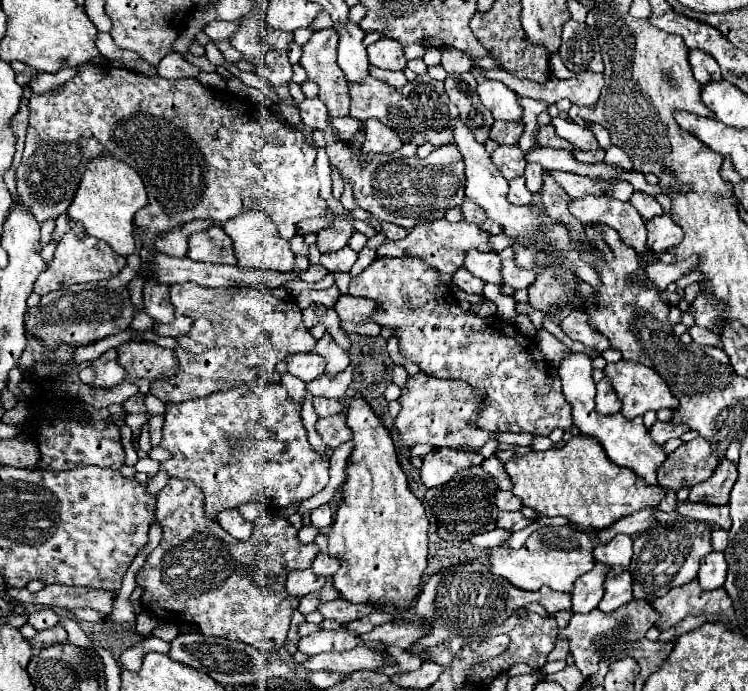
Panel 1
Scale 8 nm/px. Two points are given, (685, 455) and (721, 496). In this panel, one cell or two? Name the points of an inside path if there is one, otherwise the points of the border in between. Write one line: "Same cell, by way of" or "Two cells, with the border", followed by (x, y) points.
Two cells, with the border (691, 487), (713, 476), (724, 456)

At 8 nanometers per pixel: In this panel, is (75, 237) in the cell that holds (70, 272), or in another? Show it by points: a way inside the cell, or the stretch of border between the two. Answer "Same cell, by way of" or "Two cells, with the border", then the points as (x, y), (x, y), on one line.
Same cell, by way of (70, 255)

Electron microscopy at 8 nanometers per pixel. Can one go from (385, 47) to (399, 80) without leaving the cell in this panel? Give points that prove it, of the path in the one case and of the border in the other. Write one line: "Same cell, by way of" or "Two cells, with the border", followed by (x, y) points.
Two cells, with the border (369, 65), (377, 66), (378, 68), (383, 68), (384, 70), (403, 71)

